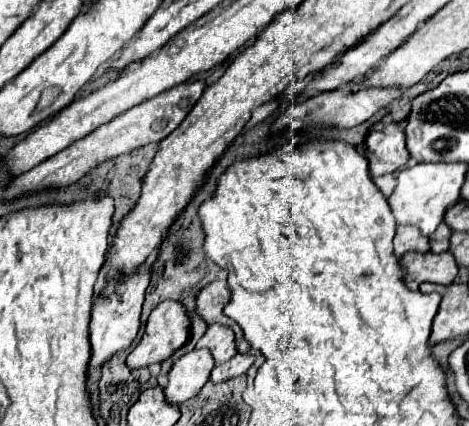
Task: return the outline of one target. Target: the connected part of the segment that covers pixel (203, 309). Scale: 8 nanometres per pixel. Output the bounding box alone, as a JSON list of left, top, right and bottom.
[196,280,250,354]

